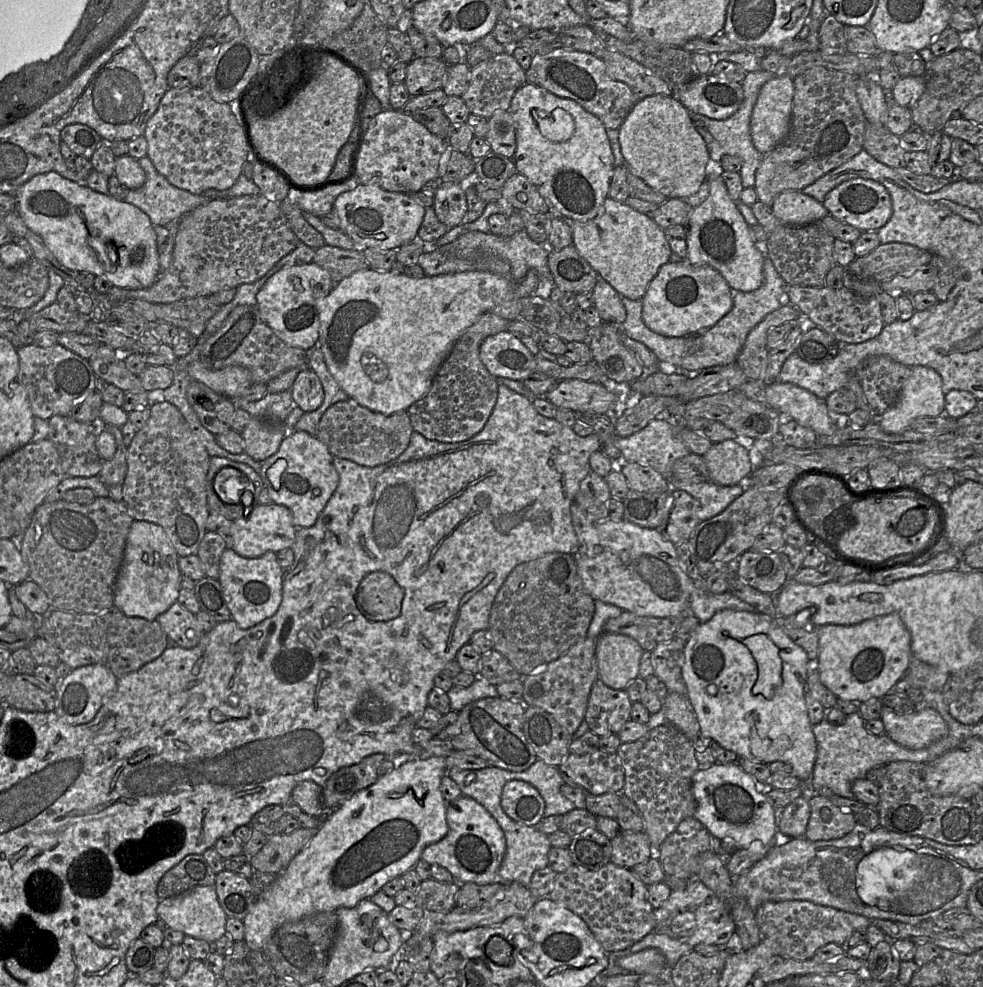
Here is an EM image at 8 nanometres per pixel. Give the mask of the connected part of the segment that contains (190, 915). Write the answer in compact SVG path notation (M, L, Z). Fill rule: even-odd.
M197 886L175 897L163 899L157 908L158 920L169 928L211 944L226 934L228 916L221 908L214 886Z

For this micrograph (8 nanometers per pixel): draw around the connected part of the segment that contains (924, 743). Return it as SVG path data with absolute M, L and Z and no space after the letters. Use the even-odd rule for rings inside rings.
M924 703L914 704L916 709L913 713L899 715L890 708L882 706L879 719L882 721L885 734L893 741L912 750L923 749L948 734L948 727L941 715L933 708Z

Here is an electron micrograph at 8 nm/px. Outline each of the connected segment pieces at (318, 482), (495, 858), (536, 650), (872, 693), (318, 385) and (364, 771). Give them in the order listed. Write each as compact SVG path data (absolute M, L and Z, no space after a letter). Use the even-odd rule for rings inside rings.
M295 430L284 438L275 454L262 462L260 477L272 503L290 510L297 529L312 527L333 497L340 482L333 457L316 436Z
M462 795L449 802L446 810L448 825L447 834L438 842L426 846L421 854L421 859L430 865L438 864L446 868L454 877L454 882L465 884L467 882L486 885L495 882L497 872L506 851L506 839L494 817L477 801Z
M552 552L521 563L509 573L492 604L488 631L493 649L500 652L522 676L538 671L587 637L595 612L594 601L583 586L572 555Z
M897 612L854 625L826 624L815 628L818 634L817 669L820 680L839 699L863 703L871 698L881 698L903 678L909 666L912 657L911 634Z
M310 368L297 375L291 389L294 404L304 412L318 409L324 400L324 389L319 377Z
M383 753L371 754L357 764L334 772L322 788L323 807L338 808L353 794L373 784L378 779L378 769L385 758Z

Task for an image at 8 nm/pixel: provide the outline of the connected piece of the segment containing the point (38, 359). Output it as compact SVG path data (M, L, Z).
M58 343L48 348L34 344L17 349L19 372L17 379L28 394L34 417L49 420L52 416L70 416L74 407L98 389L98 380L89 361Z

